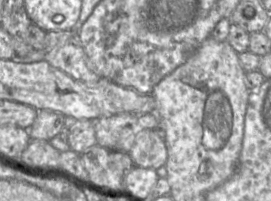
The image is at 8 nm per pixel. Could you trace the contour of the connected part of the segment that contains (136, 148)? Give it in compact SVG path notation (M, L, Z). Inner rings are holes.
M143 129L136 134L128 152L136 167L159 169L167 161L167 148L154 129Z

